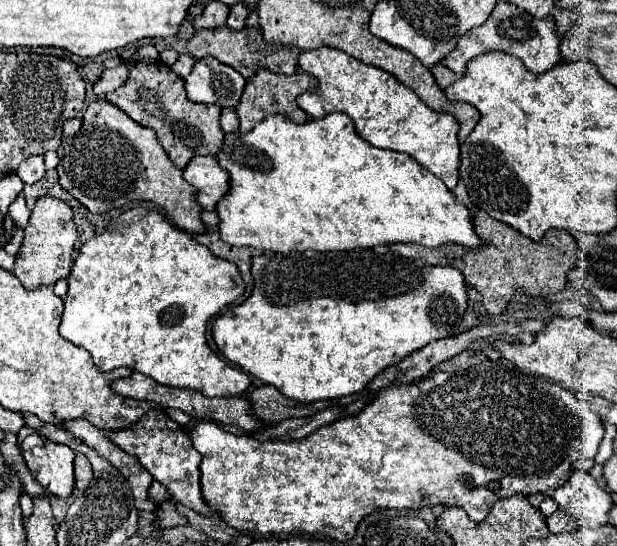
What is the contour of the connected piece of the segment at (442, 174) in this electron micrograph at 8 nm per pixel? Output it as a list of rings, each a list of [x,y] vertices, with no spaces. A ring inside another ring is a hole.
[[[322,47],[300,53],[298,67],[318,81],[314,91],[310,89],[298,97],[298,107],[302,111],[306,111],[314,119],[320,119],[334,111],[342,111],[352,117],[356,131],[368,143],[380,149],[406,153],[422,167],[432,171],[436,177],[440,177],[448,189],[456,187],[460,165],[460,125],[452,115],[432,111],[412,89],[402,85],[394,75],[374,69],[372,65],[364,65],[362,61],[346,55],[340,49]]]

